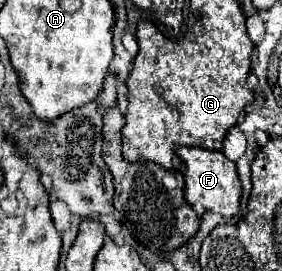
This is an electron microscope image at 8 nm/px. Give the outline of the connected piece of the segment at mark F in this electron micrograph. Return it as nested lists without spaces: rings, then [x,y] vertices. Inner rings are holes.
[[[178,146],[178,156],[186,166],[186,172],[184,172],[186,202],[190,202],[194,212],[202,214],[204,210],[212,210],[222,214],[224,218],[234,216],[240,208],[240,194],[242,194],[242,184],[236,174],[234,162],[230,162],[222,152],[192,148],[192,146]]]

